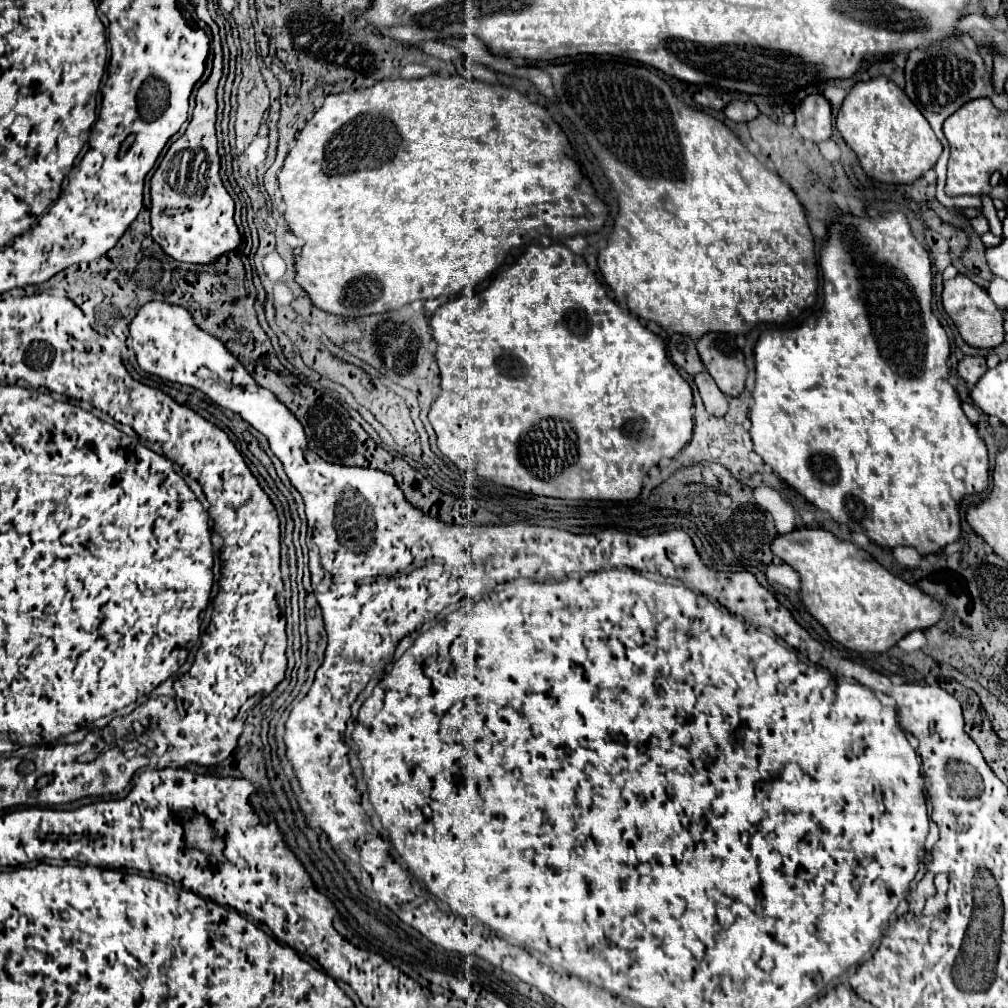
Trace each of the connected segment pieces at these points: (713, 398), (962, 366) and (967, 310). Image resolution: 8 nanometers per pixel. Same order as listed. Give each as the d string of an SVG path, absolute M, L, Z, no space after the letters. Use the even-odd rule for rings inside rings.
M704 370L704 372L700 372L694 378L694 382L696 382L698 390L700 390L700 396L702 396L702 402L704 402L706 412L712 414L712 416L716 416L716 418L724 418L724 414L728 412L728 400L720 392L720 388L712 380L712 376Z
M964 356L958 364L958 376L968 384L976 384L986 370L988 366L984 356Z
M958 274L956 278L944 282L942 292L942 306L946 314L952 318L954 326L958 328L962 340L972 348L996 348L1004 340L1004 328L1002 328L1002 314L998 314L996 304L988 296L984 288L974 284L968 276Z

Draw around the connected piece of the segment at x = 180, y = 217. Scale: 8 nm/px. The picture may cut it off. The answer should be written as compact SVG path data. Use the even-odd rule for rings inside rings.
M214 60L212 74L196 92L196 106L186 132L172 142L162 164L150 180L152 238L178 262L210 264L240 244L234 222L234 200L220 180L216 142L216 86L222 76L222 60Z

